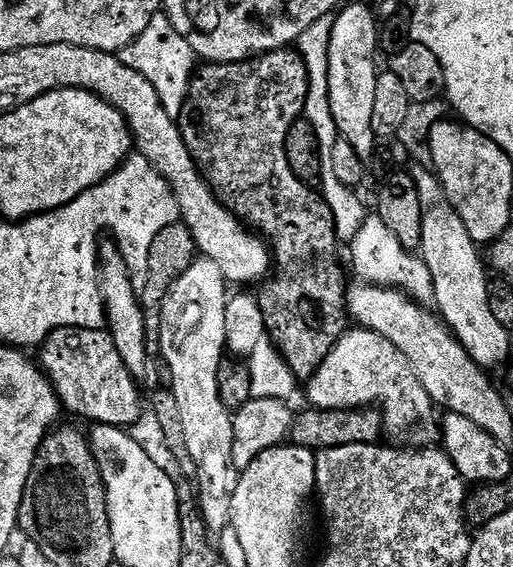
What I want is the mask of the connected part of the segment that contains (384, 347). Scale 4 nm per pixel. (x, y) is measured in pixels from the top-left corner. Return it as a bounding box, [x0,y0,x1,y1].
[308,327,439,447]

